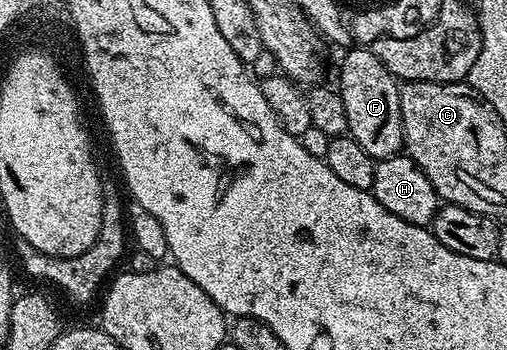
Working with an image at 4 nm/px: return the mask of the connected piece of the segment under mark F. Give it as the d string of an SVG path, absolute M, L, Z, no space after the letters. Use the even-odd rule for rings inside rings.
M351 47L341 55L342 74L336 85L344 99L344 115L348 115L348 136L375 159L399 156L404 149L399 82L372 51Z

